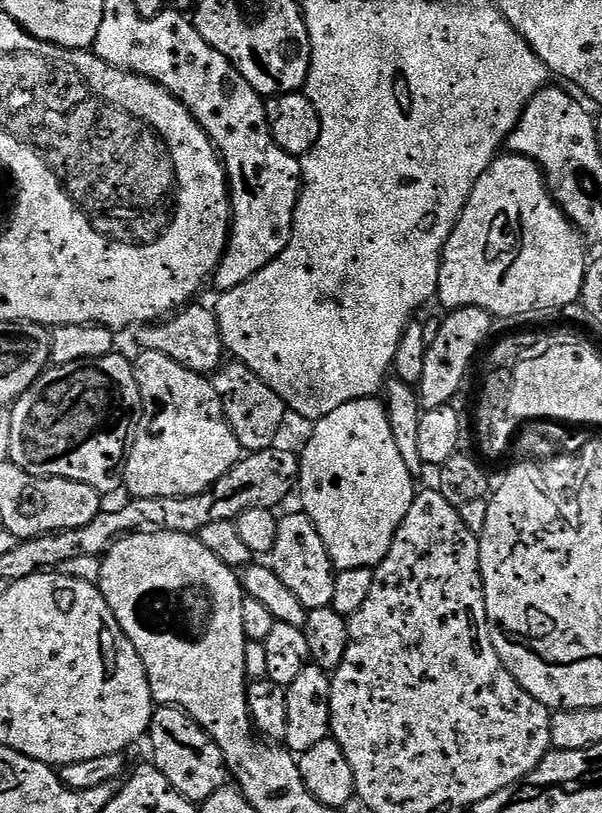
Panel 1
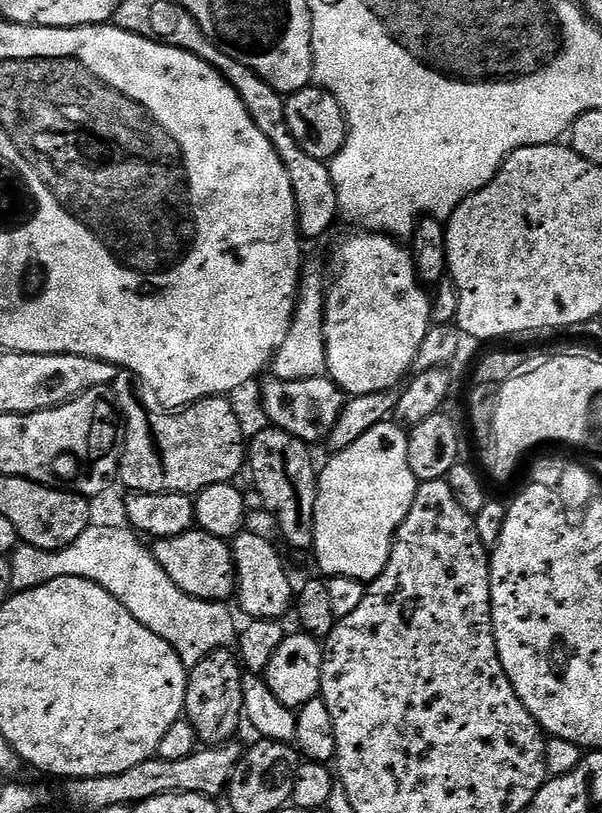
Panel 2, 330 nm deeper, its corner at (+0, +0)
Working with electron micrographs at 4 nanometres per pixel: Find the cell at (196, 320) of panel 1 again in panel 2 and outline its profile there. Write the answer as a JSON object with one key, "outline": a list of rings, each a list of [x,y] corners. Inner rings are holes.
{"outline":[[[269,375],[264,382],[260,388],[260,400],[268,415],[267,423],[271,427],[286,430],[286,434],[294,434],[294,438],[303,444],[323,445],[344,413],[346,396],[336,387],[336,383],[327,375],[305,380],[279,380],[277,376]]]}

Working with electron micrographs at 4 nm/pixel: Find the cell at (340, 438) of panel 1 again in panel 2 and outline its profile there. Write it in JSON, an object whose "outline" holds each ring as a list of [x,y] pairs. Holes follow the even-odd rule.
{"outline":[[[385,422],[366,430],[354,446],[335,453],[325,468],[321,467],[316,482],[316,509],[314,510],[314,542],[316,564],[325,577],[345,576],[371,582],[384,573],[392,553],[396,531],[402,526],[406,514],[416,497],[418,481],[410,470],[408,457],[408,432],[395,422]]]}

